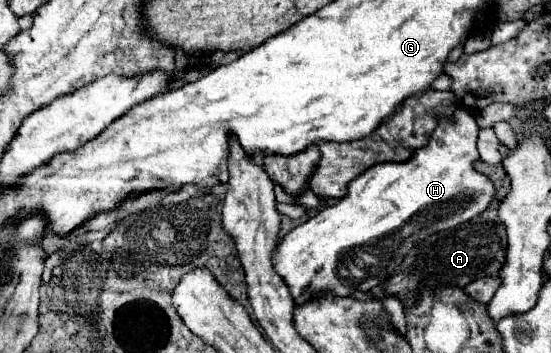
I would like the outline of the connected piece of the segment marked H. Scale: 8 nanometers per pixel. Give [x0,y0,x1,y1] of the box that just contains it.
[275,106,497,302]

